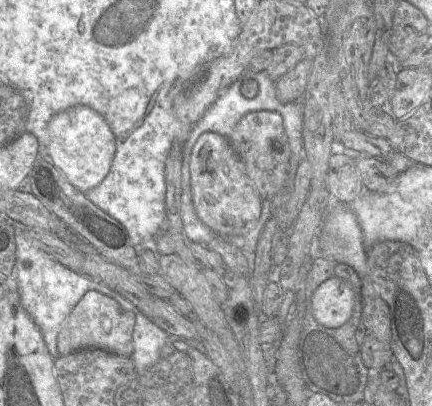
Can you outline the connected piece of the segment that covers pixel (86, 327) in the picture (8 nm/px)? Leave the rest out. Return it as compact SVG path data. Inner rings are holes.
M88 291L73 308L57 338L59 355L66 356L84 348L99 348L120 356L131 357L134 351L133 330L136 317L133 312L125 311L114 299L97 291Z

